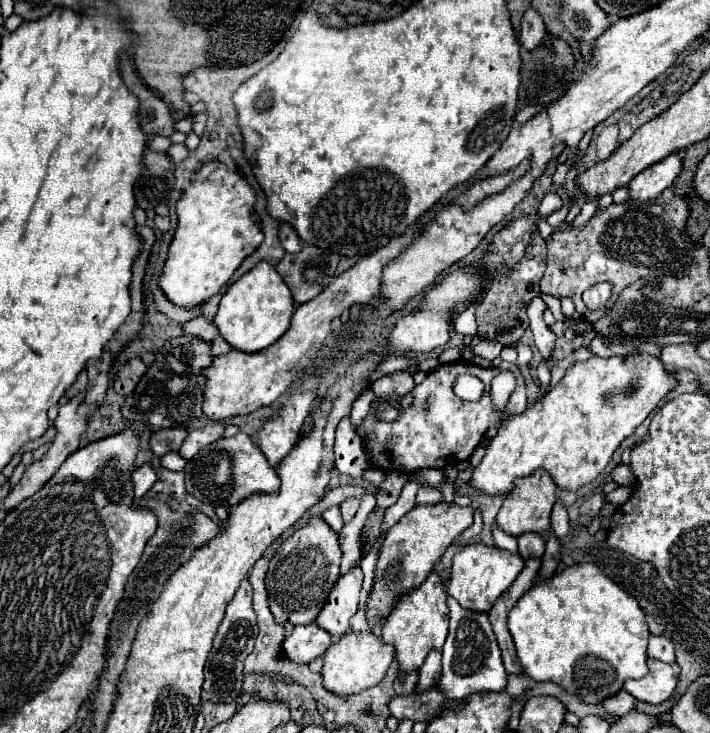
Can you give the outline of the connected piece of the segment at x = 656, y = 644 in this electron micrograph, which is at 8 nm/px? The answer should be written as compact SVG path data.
M651 635L649 645L647 645L647 657L655 659L655 661L663 661L663 663L675 663L673 643L667 637Z

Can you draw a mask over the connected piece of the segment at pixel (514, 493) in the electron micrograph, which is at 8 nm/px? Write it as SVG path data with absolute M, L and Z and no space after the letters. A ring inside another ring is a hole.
M543 469L533 471L529 477L523 479L515 479L515 487L505 495L505 501L497 513L497 525L509 533L509 535L519 535L525 531L533 531L533 533L541 533L545 535L551 529L549 523L549 515L551 515L551 507L557 499L557 485L553 483L551 475Z

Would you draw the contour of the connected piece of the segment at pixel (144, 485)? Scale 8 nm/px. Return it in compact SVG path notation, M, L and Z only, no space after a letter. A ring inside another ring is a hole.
M141 465L131 473L133 481L133 503L137 503L155 483L155 469L151 465Z

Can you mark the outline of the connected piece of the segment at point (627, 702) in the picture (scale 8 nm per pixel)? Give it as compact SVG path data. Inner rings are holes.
M619 691L619 693L615 693L615 695L611 695L611 697L607 697L603 703L601 703L607 711L611 711L611 713L615 713L615 715L619 715L619 717L623 717L623 715L627 715L633 707L635 707L635 699L627 693L627 691Z

